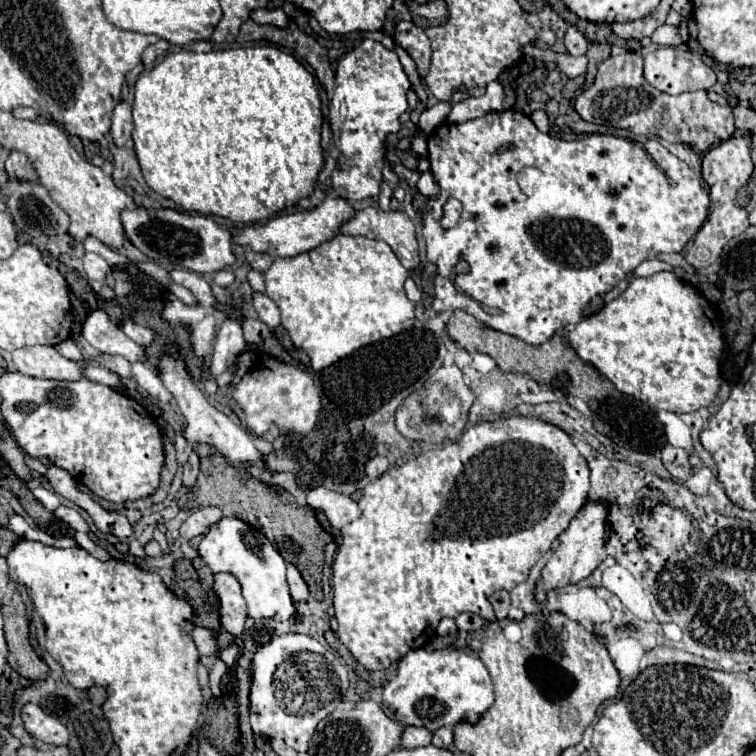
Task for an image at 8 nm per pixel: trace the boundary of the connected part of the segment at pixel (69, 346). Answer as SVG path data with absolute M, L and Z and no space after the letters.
M67 339L67 341L63 341L63 343L59 343L57 345L57 351L63 355L63 357L69 357L69 359L81 359L81 355L79 355L79 351L77 351L77 345L73 343L73 339Z

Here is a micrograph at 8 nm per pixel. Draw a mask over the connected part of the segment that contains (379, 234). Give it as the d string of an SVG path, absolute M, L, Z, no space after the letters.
M373 207L357 211L355 217L341 227L341 233L385 241L387 245L391 245L401 265L409 271L419 267L421 263L415 223L405 211L381 211Z

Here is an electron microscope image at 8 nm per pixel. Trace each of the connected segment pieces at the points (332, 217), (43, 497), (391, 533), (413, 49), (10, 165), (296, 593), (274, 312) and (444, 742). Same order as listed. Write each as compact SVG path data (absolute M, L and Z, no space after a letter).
M327 197L323 203L319 203L315 209L293 213L293 215L279 215L275 219L269 219L265 225L245 227L239 233L233 233L233 241L239 245L247 245L253 251L269 253L271 257L293 257L299 253L307 253L315 247L319 247L323 241L331 241L339 235L339 225L351 217L355 209L349 205L343 197Z
M37 487L37 489L33 489L33 495L35 495L49 511L55 511L55 509L59 507L59 497L57 497L55 491L49 491L49 489L45 489L45 487Z
M513 415L513 417L497 419L491 423L473 425L457 441L445 443L441 449L423 451L419 457L405 461L401 467L397 465L389 469L387 473L383 473L381 477L365 485L363 497L359 499L359 507L363 515L347 523L345 527L341 527L343 543L337 549L335 563L333 563L333 577L331 577L333 595L335 595L333 597L335 619L339 623L338 638L367 671L379 671L379 669L387 669L389 663L397 661L407 651L426 645L432 638L425 636L425 629L439 625L444 617L455 619L459 613L469 611L469 613L477 613L485 617L487 621L495 621L493 609L491 605L487 605L487 599L499 589L511 591L515 585L527 581L531 567L551 549L559 533L569 525L575 513L587 503L587 495L589 495L589 465L579 453L579 449L575 447L575 443L571 441L571 437L561 427L547 423L533 415Z
M399 21L395 27L395 43L403 47L417 63L419 75L425 77L429 69L429 59L431 59L431 45L423 29L415 27L411 21Z
M11 151L11 155L5 161L5 171L9 177L15 177L15 179L37 181L35 167L31 165L31 161L27 161L27 155L19 153L19 151Z
M287 565L287 583L289 583L289 591L291 591L291 597L293 601L305 601L309 597L309 591L307 591L307 585L299 573L299 569L295 565Z
M253 293L253 307L259 315L259 319L269 325L271 329L279 327L281 325L281 313L279 313L279 307L275 305L275 301L271 301L267 295L263 293Z
M443 727L443 729L435 731L433 745L441 747L441 749L449 749L453 745L453 729L451 727Z

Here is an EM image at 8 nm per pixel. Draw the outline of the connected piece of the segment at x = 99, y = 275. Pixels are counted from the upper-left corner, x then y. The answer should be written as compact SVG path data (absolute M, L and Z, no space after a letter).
M85 253L83 257L85 273L89 279L105 279L107 275L107 261L95 253Z

